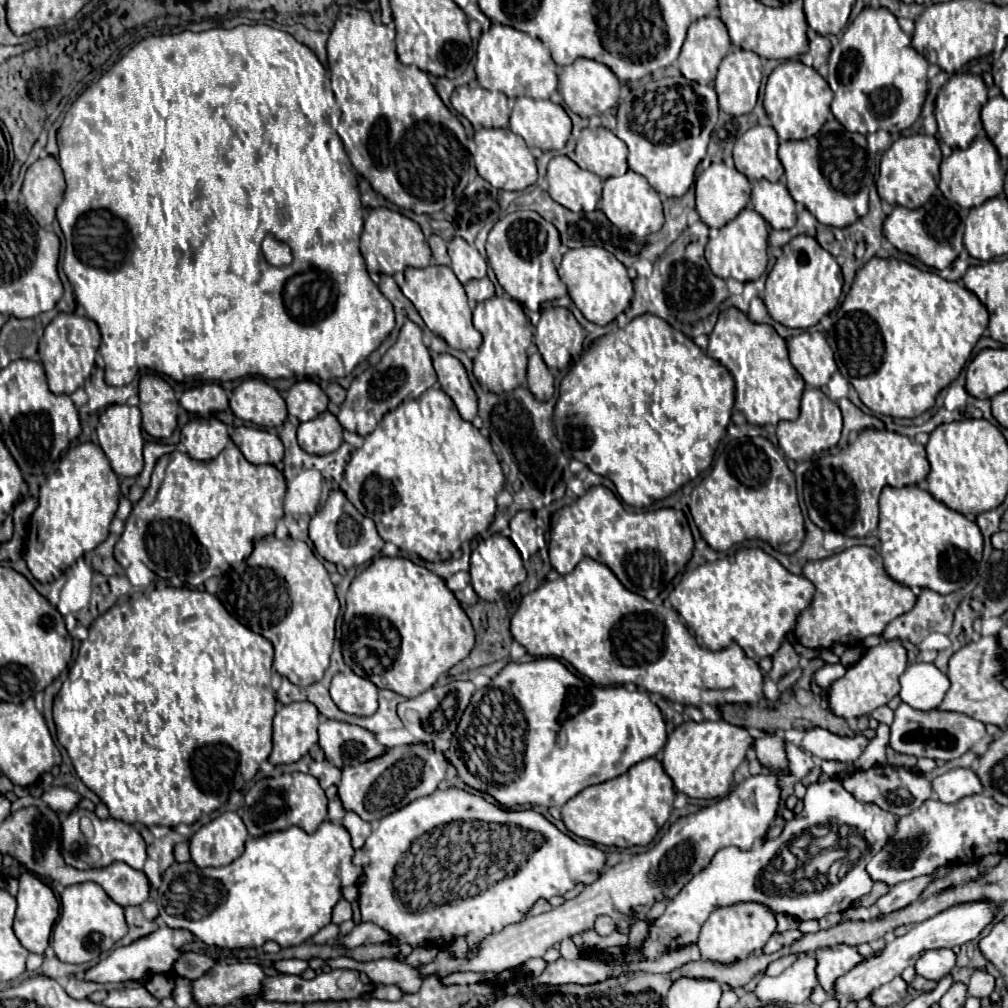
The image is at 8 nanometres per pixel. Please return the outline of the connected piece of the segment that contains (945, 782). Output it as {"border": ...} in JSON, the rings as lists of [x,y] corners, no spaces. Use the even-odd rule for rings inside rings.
{"border":[[[954,768],[954,770],[948,770],[942,776],[934,778],[932,790],[936,792],[940,802],[954,804],[964,796],[982,792],[982,784],[970,768]]]}

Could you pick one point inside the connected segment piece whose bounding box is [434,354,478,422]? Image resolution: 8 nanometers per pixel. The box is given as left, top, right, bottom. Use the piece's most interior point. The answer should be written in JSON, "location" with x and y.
{"location":[452,376]}

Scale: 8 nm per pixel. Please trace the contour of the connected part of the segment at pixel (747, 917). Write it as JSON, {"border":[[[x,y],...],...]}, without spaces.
{"border":[[[738,902],[736,906],[724,906],[720,910],[714,910],[708,920],[704,922],[698,938],[700,952],[716,962],[730,964],[734,960],[748,958],[754,950],[764,948],[764,944],[770,940],[770,936],[776,932],[776,916],[768,906],[760,902]]]}

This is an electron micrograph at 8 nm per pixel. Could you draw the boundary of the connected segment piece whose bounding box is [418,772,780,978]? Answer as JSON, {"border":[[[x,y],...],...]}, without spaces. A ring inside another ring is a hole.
{"border":[[[768,772],[760,776],[748,776],[724,800],[702,808],[696,814],[678,818],[652,850],[624,858],[616,866],[604,870],[600,878],[588,884],[576,898],[564,902],[552,912],[528,916],[524,922],[506,926],[500,934],[486,938],[476,954],[468,954],[462,960],[454,960],[450,958],[448,950],[440,950],[434,962],[418,968],[420,976],[428,978],[430,974],[446,976],[450,972],[500,972],[516,968],[528,958],[544,956],[548,948],[562,942],[564,938],[592,928],[598,914],[612,918],[616,918],[616,914],[646,914],[654,902],[674,898],[700,870],[704,870],[704,866],[708,866],[718,850],[728,846],[750,850],[754,842],[766,834],[766,828],[776,818],[778,800],[780,788],[776,784],[776,776]]]}

